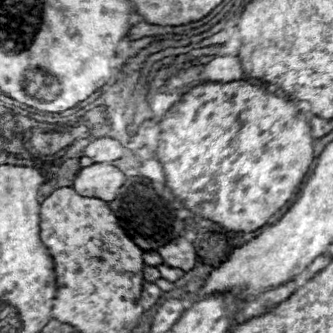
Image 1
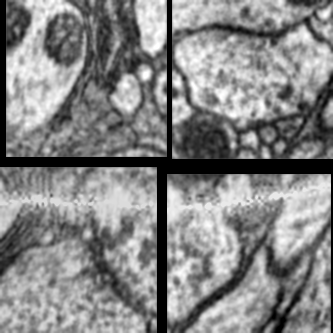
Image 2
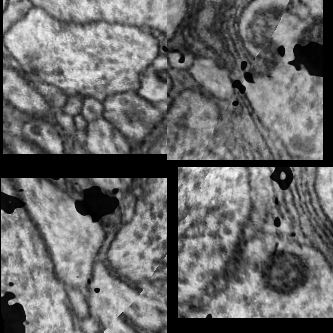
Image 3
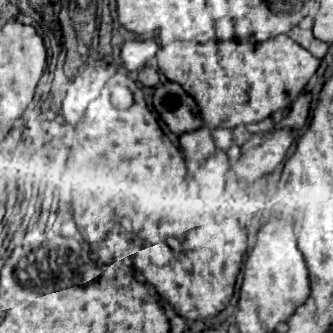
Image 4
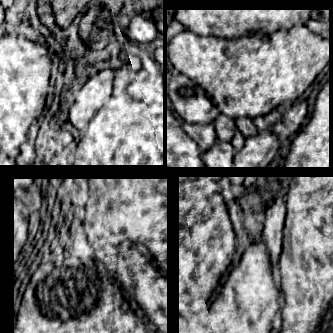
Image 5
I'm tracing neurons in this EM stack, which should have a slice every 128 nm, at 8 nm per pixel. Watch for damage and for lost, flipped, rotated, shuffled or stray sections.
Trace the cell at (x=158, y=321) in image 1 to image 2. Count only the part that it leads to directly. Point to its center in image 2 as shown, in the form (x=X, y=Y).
(x=311, y=149)

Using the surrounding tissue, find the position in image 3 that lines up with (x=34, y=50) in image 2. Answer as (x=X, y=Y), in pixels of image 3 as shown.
(x=278, y=68)

